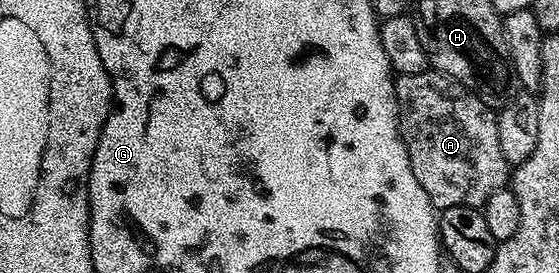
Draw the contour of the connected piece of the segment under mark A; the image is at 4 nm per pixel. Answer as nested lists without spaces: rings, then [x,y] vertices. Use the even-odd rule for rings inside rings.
[[[427,71],[416,75],[399,76],[394,82],[394,94],[398,100],[398,130],[402,136],[404,147],[408,151],[408,163],[412,163],[412,175],[416,175],[416,183],[420,183],[420,187],[424,187],[424,191],[428,191],[428,199],[434,204],[435,210],[441,211],[448,207],[460,207],[461,205],[481,207],[486,204],[489,197],[496,195],[496,191],[507,188],[512,177],[512,169],[511,166],[506,164],[504,155],[500,151],[500,135],[496,135],[498,118],[495,110],[488,108],[484,103],[480,103],[480,99],[471,89],[465,89],[461,83],[450,77],[445,77],[443,73]]]

